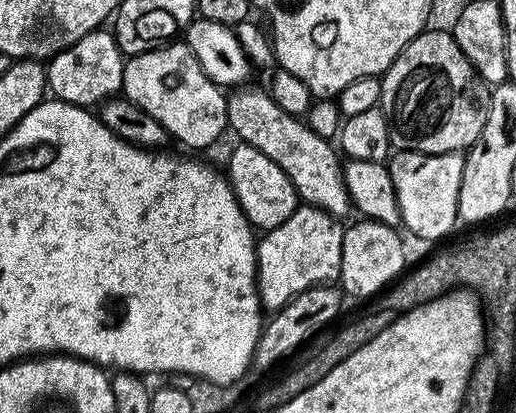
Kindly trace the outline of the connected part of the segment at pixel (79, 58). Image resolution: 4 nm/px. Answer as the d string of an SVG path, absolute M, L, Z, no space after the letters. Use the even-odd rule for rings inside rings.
M110 30L90 31L85 33L85 37L81 37L81 41L51 56L46 64L47 90L58 102L71 103L84 109L94 108L122 92L124 62L123 50L117 45L115 36Z

